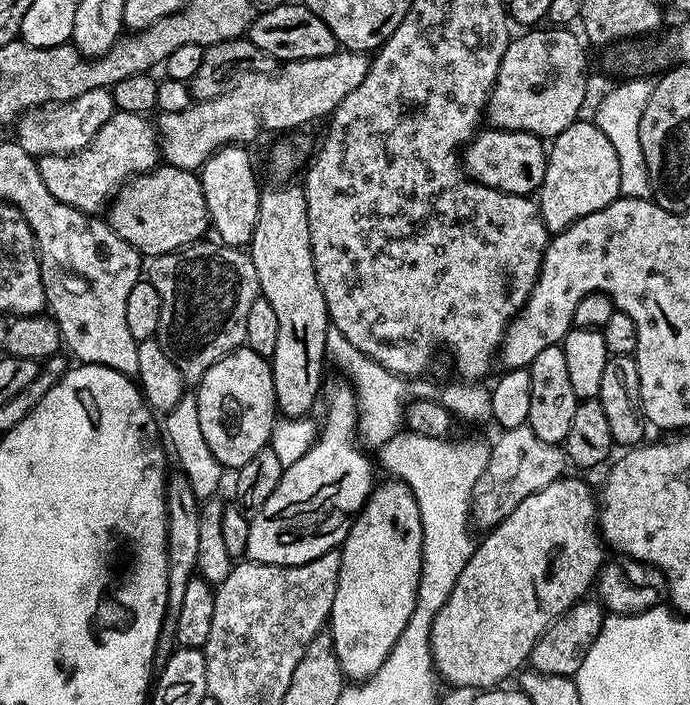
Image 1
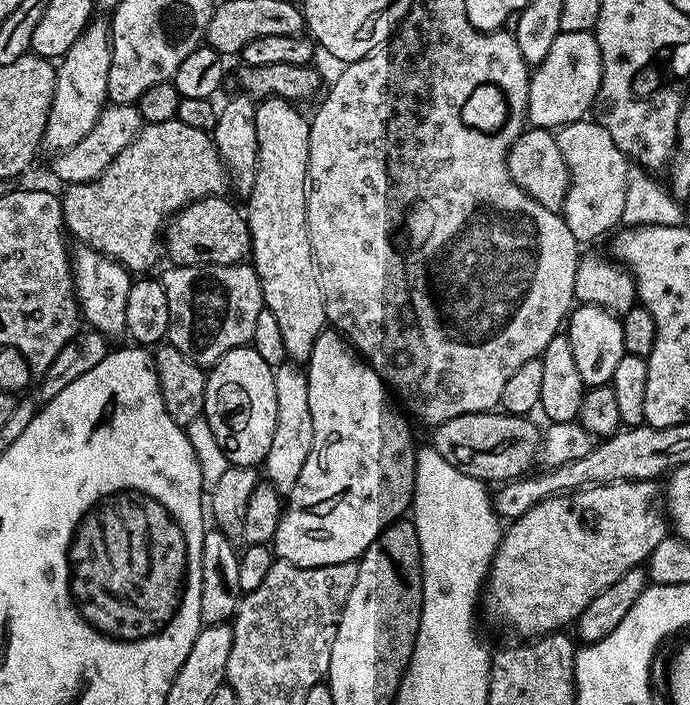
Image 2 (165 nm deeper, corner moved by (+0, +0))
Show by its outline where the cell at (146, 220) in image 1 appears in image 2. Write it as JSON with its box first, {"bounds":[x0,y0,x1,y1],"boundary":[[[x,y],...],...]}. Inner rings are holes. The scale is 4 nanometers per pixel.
{"bounds":[162,195,252,265],"boundary":[[[218,195],[196,200],[184,205],[168,221],[162,233],[162,244],[173,265],[239,264],[251,253],[252,239],[245,213],[224,199]]]}

